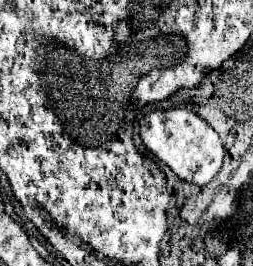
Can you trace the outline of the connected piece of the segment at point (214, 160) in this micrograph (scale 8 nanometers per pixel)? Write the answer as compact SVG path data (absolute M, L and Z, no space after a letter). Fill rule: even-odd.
M167 109L167 111L151 111L141 119L139 129L143 145L161 159L179 179L195 185L207 185L223 163L223 143L219 135L193 111L187 109Z

